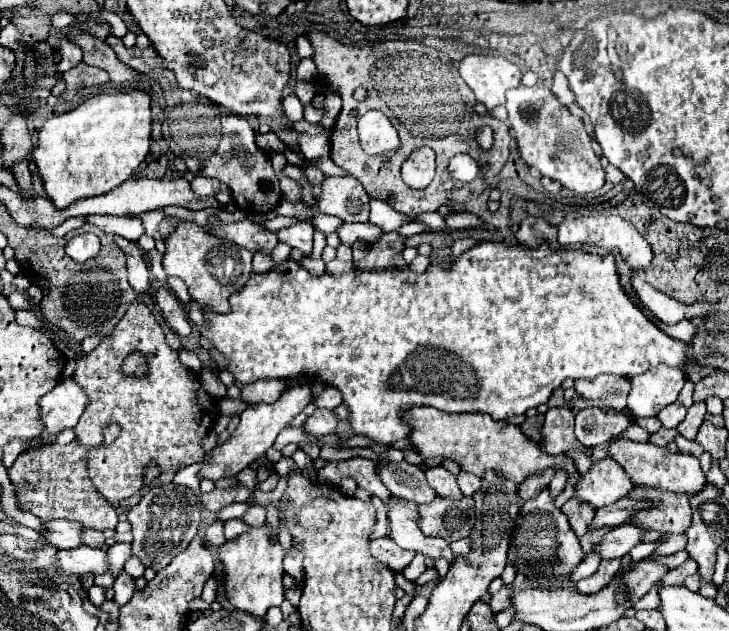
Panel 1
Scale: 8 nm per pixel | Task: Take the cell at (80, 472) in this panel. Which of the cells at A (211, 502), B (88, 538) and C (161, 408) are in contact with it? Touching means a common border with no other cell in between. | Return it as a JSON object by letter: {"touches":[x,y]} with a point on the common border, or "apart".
{"A":"apart","B":{"touches":[93,528]},"C":{"touches":[89,476]}}

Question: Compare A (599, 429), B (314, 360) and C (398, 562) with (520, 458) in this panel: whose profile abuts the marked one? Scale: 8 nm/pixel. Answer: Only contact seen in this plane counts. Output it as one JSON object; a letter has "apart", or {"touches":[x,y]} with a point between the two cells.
{"A":"apart","B":{"touches":[445,411]},"C":"apart"}

